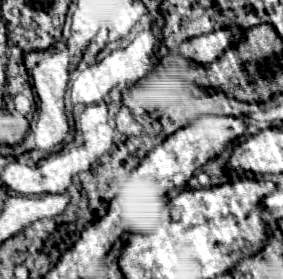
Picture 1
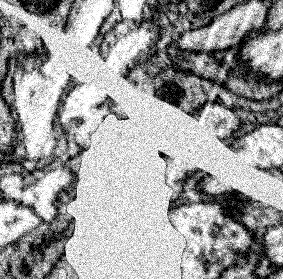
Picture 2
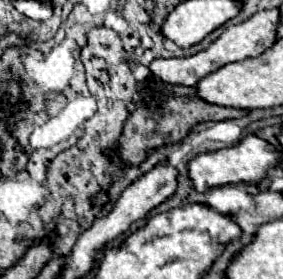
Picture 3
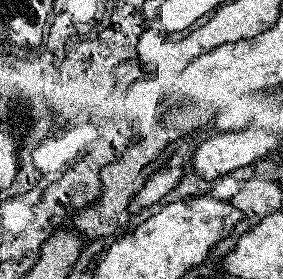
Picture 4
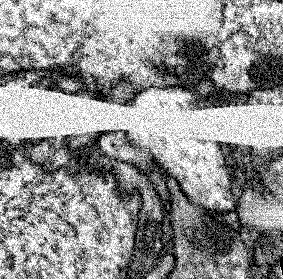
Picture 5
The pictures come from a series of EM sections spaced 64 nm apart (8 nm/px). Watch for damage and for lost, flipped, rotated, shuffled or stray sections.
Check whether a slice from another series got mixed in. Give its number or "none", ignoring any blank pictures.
5

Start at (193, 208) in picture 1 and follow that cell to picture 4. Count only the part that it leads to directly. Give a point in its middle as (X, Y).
(146, 267)

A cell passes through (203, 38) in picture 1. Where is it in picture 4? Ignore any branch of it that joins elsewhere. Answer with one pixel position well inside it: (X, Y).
(246, 18)

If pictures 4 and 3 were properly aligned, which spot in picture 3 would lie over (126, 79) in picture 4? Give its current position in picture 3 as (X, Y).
(140, 63)

